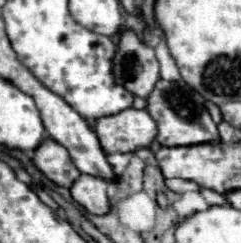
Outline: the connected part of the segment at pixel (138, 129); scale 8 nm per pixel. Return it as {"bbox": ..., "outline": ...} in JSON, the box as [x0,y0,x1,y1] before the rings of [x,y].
{"bbox":[93,108,157,154],"outline":[[[127,108],[119,114],[99,118],[93,126],[105,154],[133,152],[139,146],[153,146],[157,126],[147,110]]]}

